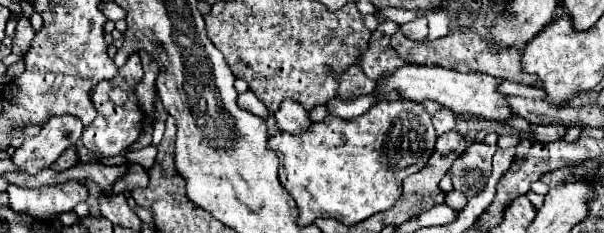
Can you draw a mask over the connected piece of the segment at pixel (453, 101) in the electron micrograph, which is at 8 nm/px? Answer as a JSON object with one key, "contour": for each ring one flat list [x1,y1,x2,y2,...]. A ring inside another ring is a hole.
{"contour":[[405,65,405,67,399,67,393,75,379,79,373,95,385,95,389,91,397,91,401,101,423,103,425,99,429,99,449,107,455,113,475,113,487,119,507,119,507,117,513,117,513,113,509,111,505,97,497,93,499,83,501,79,495,79,485,73,457,73,453,69,431,67,431,65]]}

